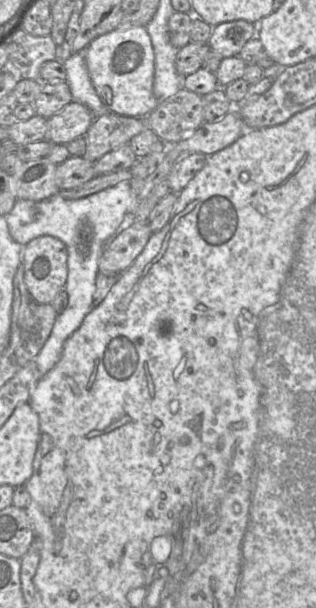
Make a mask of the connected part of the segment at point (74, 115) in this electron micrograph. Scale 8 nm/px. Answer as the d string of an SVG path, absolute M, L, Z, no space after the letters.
M73 100L48 119L46 139L52 144L68 144L86 135L95 117L84 104Z

